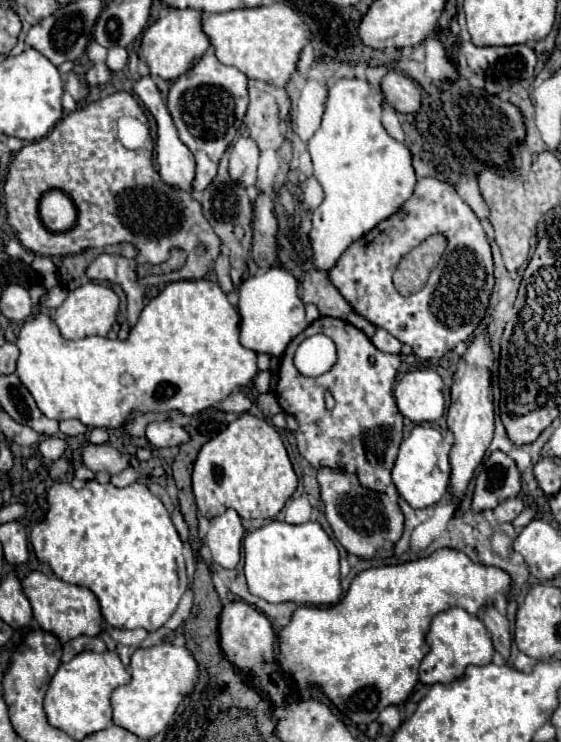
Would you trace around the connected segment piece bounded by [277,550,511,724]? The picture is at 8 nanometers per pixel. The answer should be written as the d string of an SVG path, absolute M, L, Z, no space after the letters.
M437 550L427 558L407 564L363 570L353 578L345 598L335 606L299 606L293 612L289 624L277 634L277 668L289 678L293 688L305 690L307 684L317 684L351 722L371 724L385 706L403 704L413 692L419 664L429 650L425 644L425 634L433 616L455 606L465 608L469 614L477 614L485 606L485 600L495 600L497 592L507 596L509 586L511 578L501 568L473 564L463 552L453 550Z

